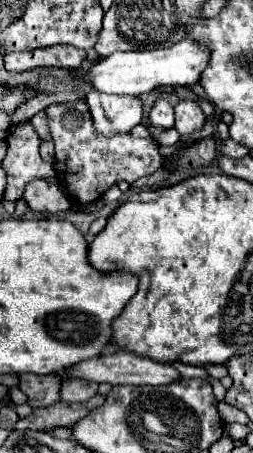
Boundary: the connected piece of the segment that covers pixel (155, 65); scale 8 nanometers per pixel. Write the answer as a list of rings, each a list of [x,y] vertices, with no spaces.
[[[180,40],[170,48],[156,48],[156,50],[142,50],[142,52],[114,52],[102,58],[98,64],[90,66],[82,80],[88,86],[98,88],[106,94],[130,94],[140,96],[152,92],[158,86],[194,86],[200,82],[202,72],[208,68],[210,62],[210,48],[196,40]]]

